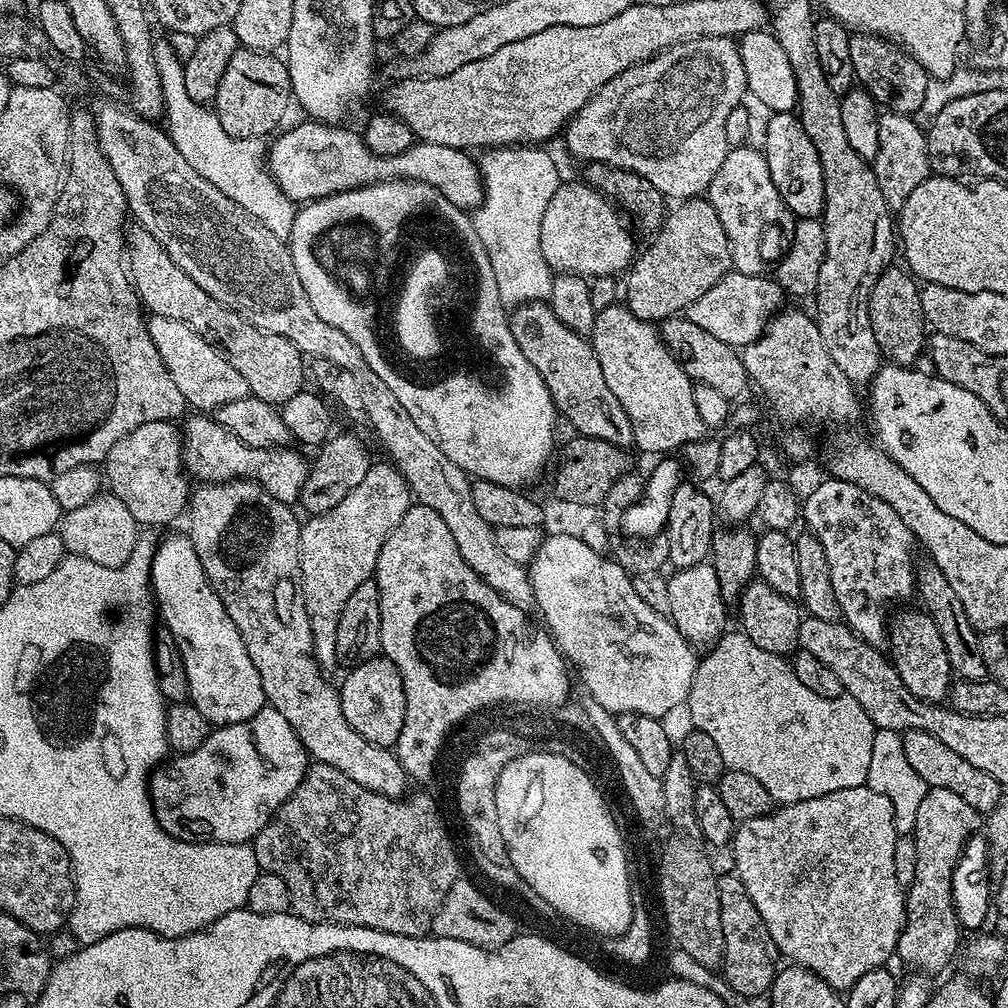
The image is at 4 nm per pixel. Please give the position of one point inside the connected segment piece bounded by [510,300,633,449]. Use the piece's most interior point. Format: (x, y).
(567, 362)

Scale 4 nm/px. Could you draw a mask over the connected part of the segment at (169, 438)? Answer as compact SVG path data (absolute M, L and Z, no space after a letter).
M173 421L146 422L138 426L138 430L130 430L126 438L118 438L114 446L110 446L110 454L102 462L102 476L110 487L111 495L122 498L126 510L134 514L137 525L172 524L185 515L190 499L190 477L184 471L184 441L182 432Z

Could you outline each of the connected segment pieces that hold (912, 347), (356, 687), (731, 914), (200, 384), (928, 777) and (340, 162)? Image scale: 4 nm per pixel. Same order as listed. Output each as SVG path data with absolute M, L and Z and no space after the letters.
M889 266L874 282L874 290L868 295L870 330L874 330L874 342L878 342L880 355L888 364L912 366L926 352L926 321L922 302L921 285L903 267Z
M377 654L371 660L363 660L355 665L349 672L352 673L338 684L346 722L350 722L350 726L354 726L362 738L383 748L392 748L398 734L402 734L402 722L406 722L406 690L402 686L398 666L394 666L387 656Z
M735 874L721 875L717 884L725 947L722 965L724 981L728 983L728 987L733 993L737 992L740 996L763 997L772 987L772 979L777 974L778 963L776 964L776 960L781 959L780 952L774 946L774 938L770 938L770 930L766 930L766 922L762 922L762 914L758 914L758 906L754 906L754 902L750 902L750 894L746 894L746 886L742 886L740 879Z
M149 315L146 323L166 370L170 370L170 378L174 378L178 390L182 390L185 405L192 407L193 404L196 410L215 410L226 402L249 395L246 378L242 378L242 374L230 366L227 358L206 337L190 330L186 322Z
M912 728L903 733L903 738L902 750L906 750L906 758L912 760L912 768L918 770L918 774L928 783L929 788L951 790L953 794L958 794L958 798L962 798L962 802L974 806L974 810L981 814L992 812L994 806L998 806L1002 785L994 778L990 778L986 770L970 766L970 762L966 762L962 754L954 754L954 750L946 746L946 742L938 742L938 738L926 730Z
M304 118L293 128L285 127L270 144L266 152L267 170L293 202L320 200L336 192L349 192L387 180L426 182L426 186L434 186L434 190L446 194L454 206L465 210L477 208L482 202L484 179L480 176L480 165L468 157L471 155L465 149L421 140L413 142L410 150L402 150L402 154L379 156L368 149L359 131L351 132L344 127Z

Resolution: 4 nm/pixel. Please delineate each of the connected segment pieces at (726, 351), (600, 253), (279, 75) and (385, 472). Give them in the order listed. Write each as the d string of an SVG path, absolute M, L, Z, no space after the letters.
M687 315L668 316L659 321L660 337L662 342L674 354L674 358L686 370L686 374L696 384L705 384L722 393L722 398L729 402L735 401L735 396L744 392L744 387L749 387L750 381L746 374L743 355L737 349L731 348L726 342L714 338L714 334L702 330L702 326L690 322Z
M583 182L561 183L554 198L550 198L550 206L546 206L546 214L542 214L542 258L560 274L585 278L615 277L618 272L623 273L634 260L633 233L627 227L624 229L620 220L622 221L622 216L617 205L597 188Z
M243 46L237 47L236 53L226 65L226 71L222 73L222 82L218 82L214 101L216 117L222 122L222 130L226 130L226 134L239 140L251 140L267 137L267 132L275 133L281 127L280 119L287 114L288 103L291 105L294 97L287 63L281 57L279 60L278 57L279 55L271 52L259 52Z
M391 462L373 463L372 469L334 506L320 516L303 521L300 530L300 589L304 595L306 614L310 618L310 634L321 669L329 670L338 664L336 635L342 606L362 582L373 579L380 547L402 522L402 514L411 508L414 497L404 475Z

